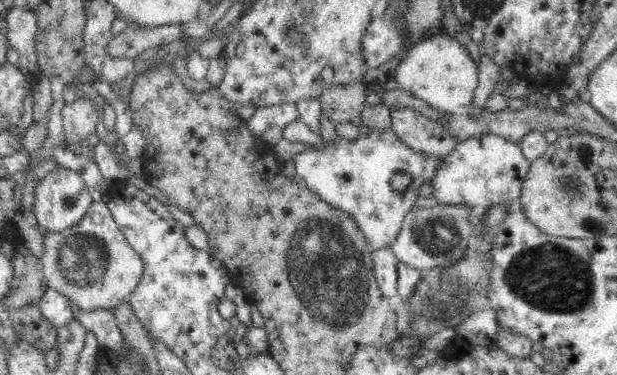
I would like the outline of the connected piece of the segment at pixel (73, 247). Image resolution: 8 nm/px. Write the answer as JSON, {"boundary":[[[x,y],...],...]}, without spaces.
{"boundary":[[[102,201],[91,203],[86,215],[75,226],[61,232],[47,231],[40,263],[44,268],[48,288],[54,288],[66,296],[73,308],[79,308],[83,312],[97,308],[113,311],[117,304],[121,304],[137,288],[144,271],[143,259],[129,246],[107,203]]]}

